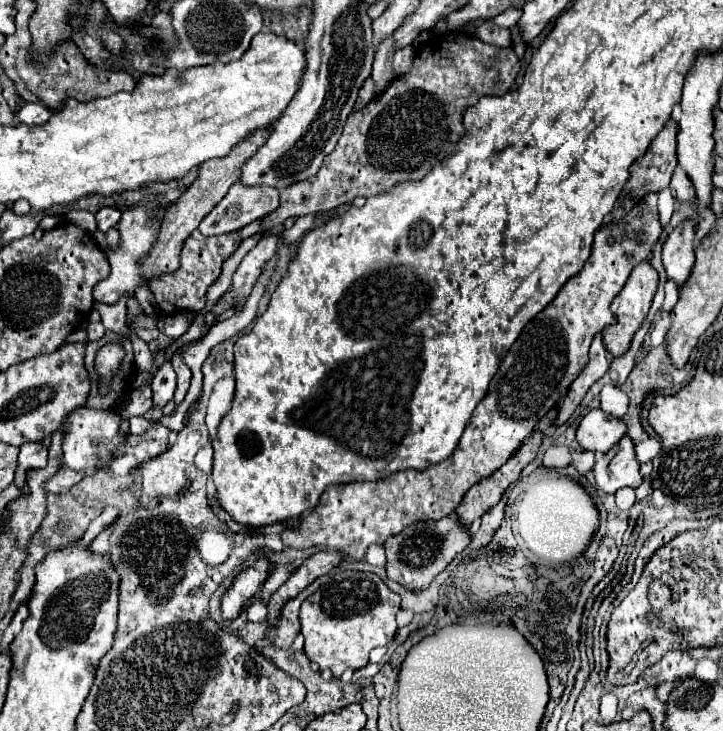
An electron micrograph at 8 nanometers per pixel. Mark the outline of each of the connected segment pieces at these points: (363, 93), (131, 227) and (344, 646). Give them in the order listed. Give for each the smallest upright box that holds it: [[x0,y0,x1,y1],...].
[[354,78,376,110],[92,202,160,304],[300,570,400,678]]

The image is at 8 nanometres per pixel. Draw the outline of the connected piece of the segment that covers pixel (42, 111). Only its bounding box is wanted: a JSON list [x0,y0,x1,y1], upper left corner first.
[16,102,50,124]

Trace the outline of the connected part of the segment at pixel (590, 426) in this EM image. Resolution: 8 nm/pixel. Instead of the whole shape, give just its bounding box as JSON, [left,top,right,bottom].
[576,410,626,452]

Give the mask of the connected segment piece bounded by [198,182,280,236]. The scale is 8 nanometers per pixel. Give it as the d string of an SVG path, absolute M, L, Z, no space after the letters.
M232 184L224 200L200 222L204 236L220 236L242 230L254 220L262 220L280 206L280 194L270 186Z

